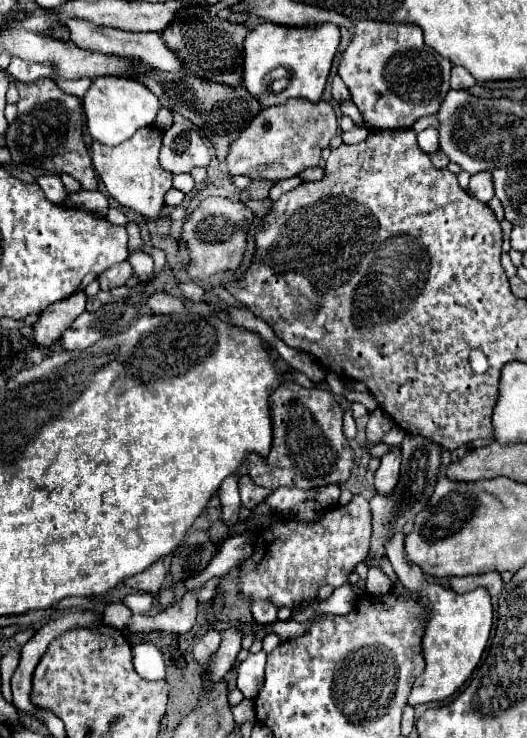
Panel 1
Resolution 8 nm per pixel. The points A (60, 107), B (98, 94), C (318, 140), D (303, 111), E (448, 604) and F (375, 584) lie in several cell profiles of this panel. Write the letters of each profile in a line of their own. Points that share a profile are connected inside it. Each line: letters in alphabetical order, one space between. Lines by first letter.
A
B
C D
E
F

